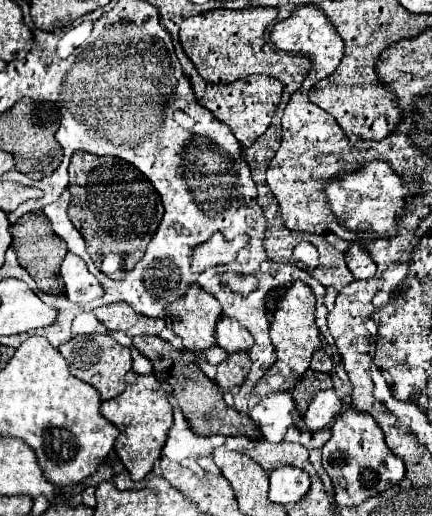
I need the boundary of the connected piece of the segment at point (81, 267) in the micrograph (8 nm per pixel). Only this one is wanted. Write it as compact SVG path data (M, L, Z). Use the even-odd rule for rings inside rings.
M67 253L61 265L61 277L65 281L65 295L69 301L93 301L103 295L103 287L97 277L87 269L85 261L73 253Z

